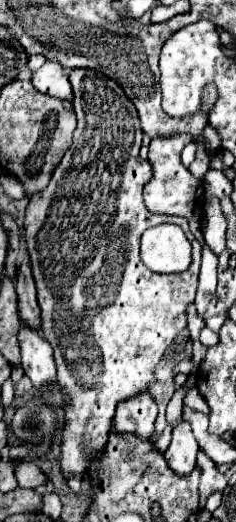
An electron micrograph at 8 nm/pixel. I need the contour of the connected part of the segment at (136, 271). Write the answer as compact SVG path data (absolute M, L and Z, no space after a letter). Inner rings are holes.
M92 69L70 71L70 85L74 91L72 105L78 117L74 141L54 171L48 187L30 197L24 221L24 239L38 289L42 315L40 333L54 349L58 381L68 399L68 423L62 435L60 457L62 471L66 477L70 473L86 477L90 457L98 457L102 445L106 445L118 401L148 391L154 381L154 367L176 335L186 329L186 309L194 303L198 291L202 245L190 233L186 219L156 215L144 207L142 189L152 177L152 167L138 155L142 147L142 127L138 111L122 87L104 73ZM158 223L178 223L192 243L192 265L186 273L154 273L138 257L140 235Z

